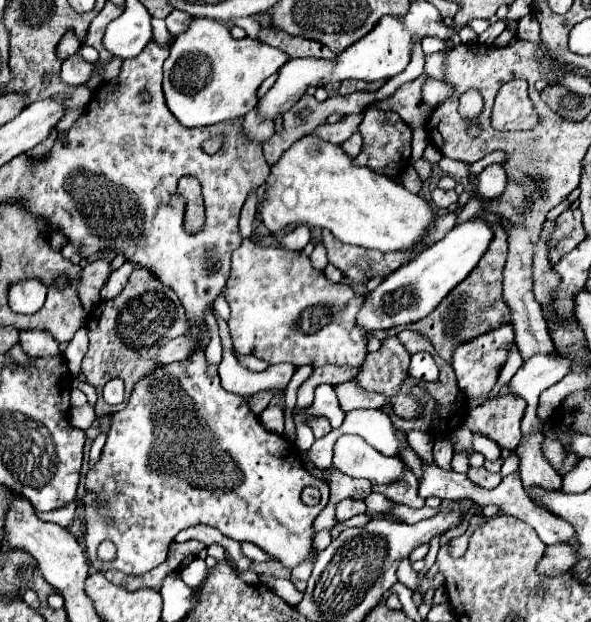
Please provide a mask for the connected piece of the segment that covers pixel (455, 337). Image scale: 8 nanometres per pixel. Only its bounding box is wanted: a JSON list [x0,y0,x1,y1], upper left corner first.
[369,221,511,363]

